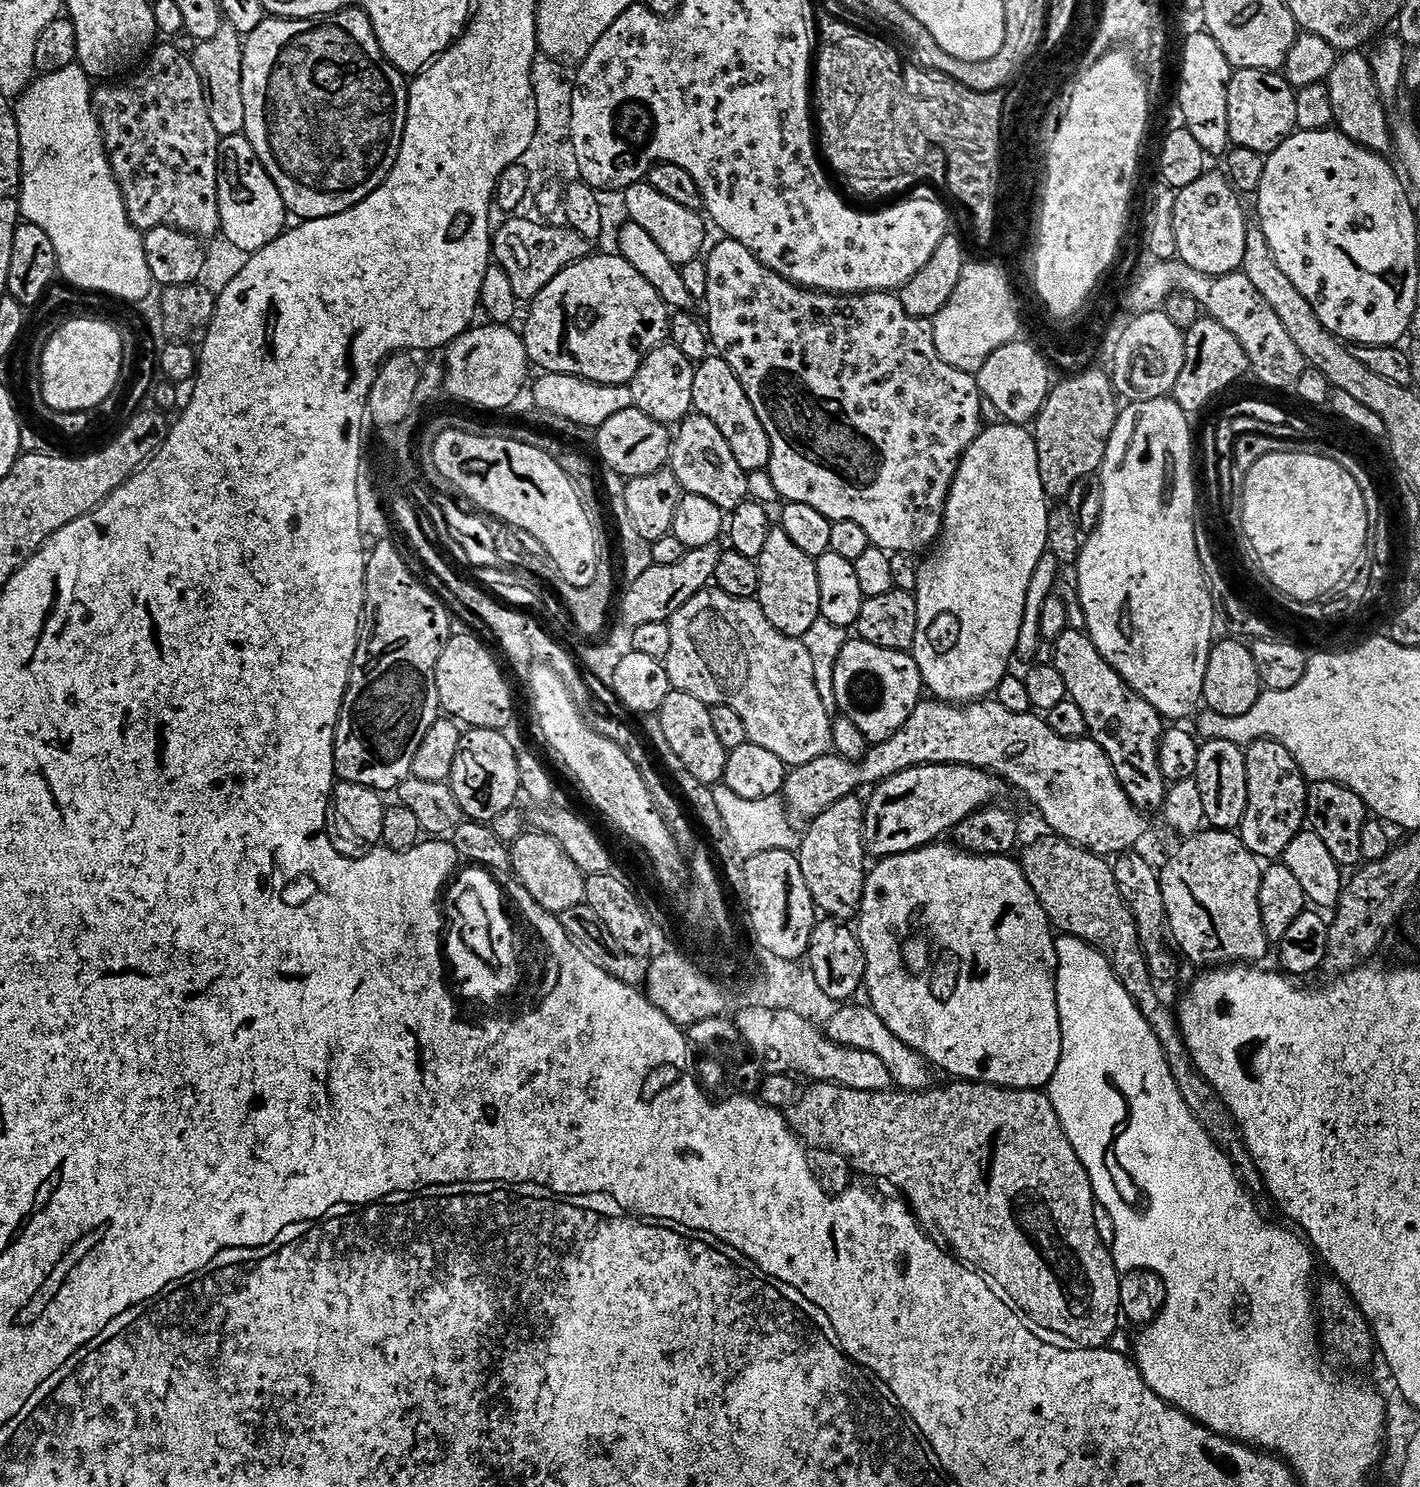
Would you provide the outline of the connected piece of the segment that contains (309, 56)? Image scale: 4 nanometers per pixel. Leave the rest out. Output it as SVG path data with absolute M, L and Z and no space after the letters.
M265 18L256 30L246 36L242 88L246 88L248 98L264 98L268 156L272 158L278 174L274 180L292 180L280 182L278 186L285 209L291 215L293 212L300 216L296 218L301 221L317 220L351 205L354 196L348 191L358 187L375 168L385 167L404 129L408 88L401 73L391 66L385 67L379 59L376 61L362 45L355 44L356 40L343 27L323 28L323 23L316 22L311 25L313 28L308 28L310 24L307 20L279 19Z

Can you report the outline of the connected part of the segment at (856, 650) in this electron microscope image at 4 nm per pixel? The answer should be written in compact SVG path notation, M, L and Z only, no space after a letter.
M859 638L845 643L834 682L837 696L846 694L850 698L850 715L869 742L881 742L897 732L921 703L924 694L921 672L907 651L880 648Z

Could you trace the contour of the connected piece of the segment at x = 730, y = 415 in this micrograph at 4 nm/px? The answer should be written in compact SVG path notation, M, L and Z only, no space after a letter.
M720 354L705 355L704 359L695 365L692 406L699 415L710 418L710 422L714 422L718 430L722 430L722 438L730 442L730 450L734 458L738 458L738 466L742 466L745 473L758 472L767 469L772 462L774 436L768 433L755 402L748 397L743 382L736 377L731 366L733 367Z

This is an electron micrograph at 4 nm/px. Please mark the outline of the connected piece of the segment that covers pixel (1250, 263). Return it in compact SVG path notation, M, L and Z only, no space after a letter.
M1258 230L1248 233L1248 245L1242 271L1250 278L1250 282L1254 282L1258 294L1262 294L1262 298L1266 298L1266 302L1270 302L1270 310L1274 310L1274 314L1278 314L1278 318L1282 318L1282 326L1286 326L1290 338L1294 338L1298 350L1302 350L1304 359L1308 361L1309 365L1318 369L1333 388L1346 390L1356 400L1368 400L1367 366L1353 353L1351 356L1347 352L1349 349L1321 326L1310 302L1306 302L1306 298L1302 298L1302 294L1298 294L1298 290L1289 282L1286 274L1282 274L1282 270L1278 270L1268 249L1268 244L1264 241L1264 235Z

